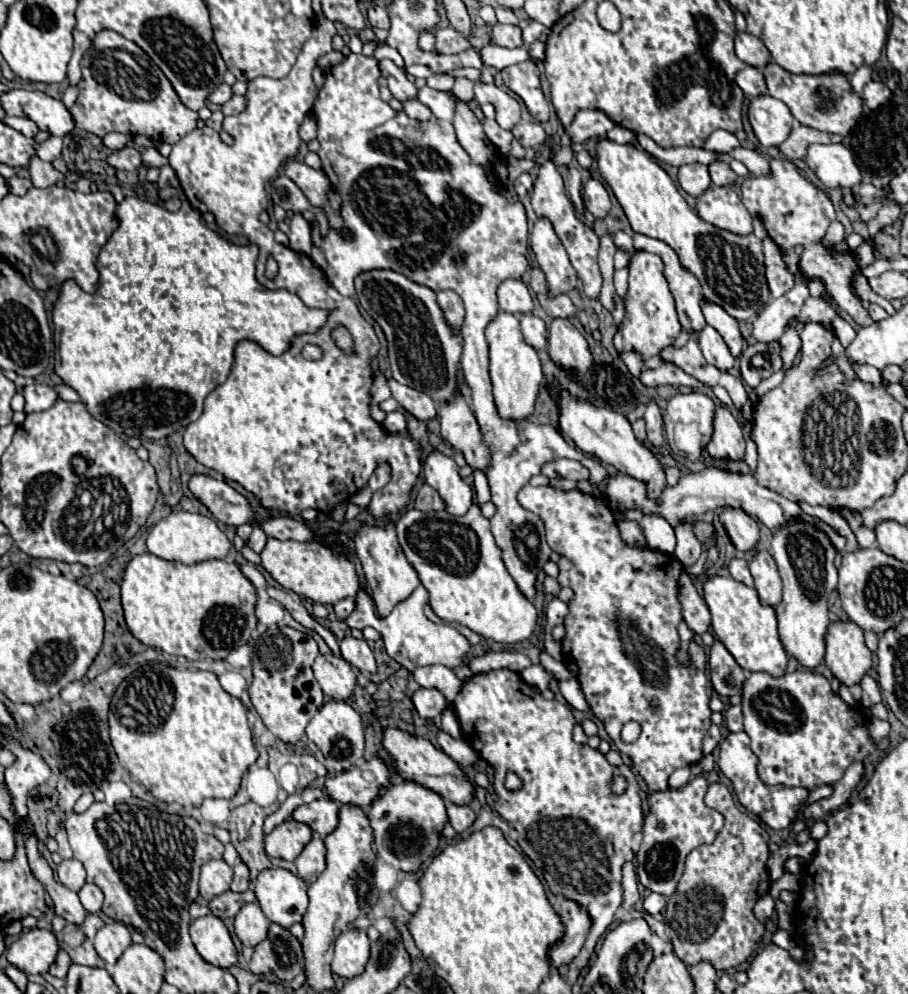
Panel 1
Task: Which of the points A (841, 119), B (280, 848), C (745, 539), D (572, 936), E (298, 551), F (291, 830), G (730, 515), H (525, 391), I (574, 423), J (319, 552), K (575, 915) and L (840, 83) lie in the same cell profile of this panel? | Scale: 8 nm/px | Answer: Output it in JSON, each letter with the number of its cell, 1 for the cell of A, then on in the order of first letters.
{"A":1,"B":2,"C":3,"D":4,"E":5,"F":2,"G":3,"H":6,"I":7,"J":5,"K":4,"L":1}

